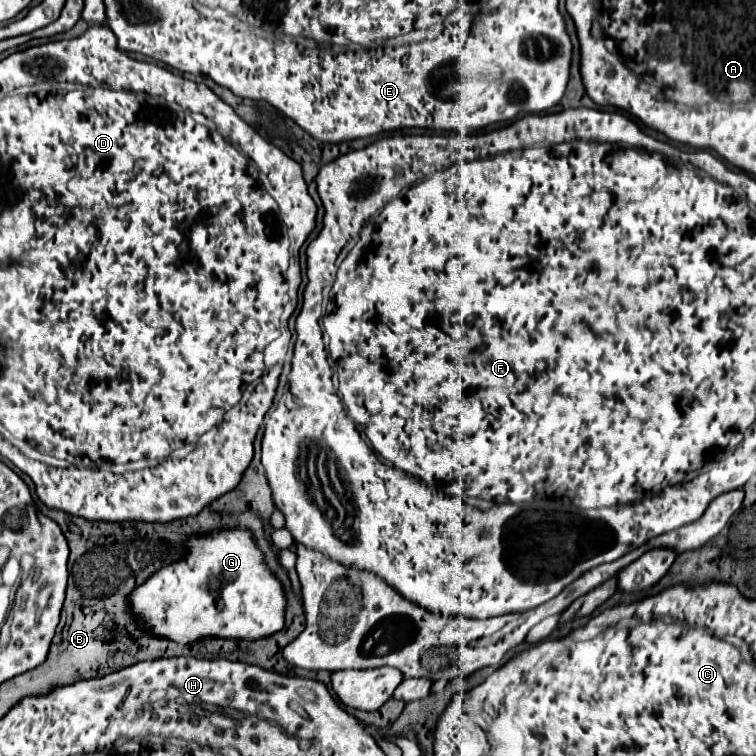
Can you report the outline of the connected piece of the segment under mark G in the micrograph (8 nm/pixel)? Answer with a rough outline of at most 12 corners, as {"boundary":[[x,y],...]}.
{"boundary":[[248,530],[190,538],[130,598],[178,644],[282,630]]}

